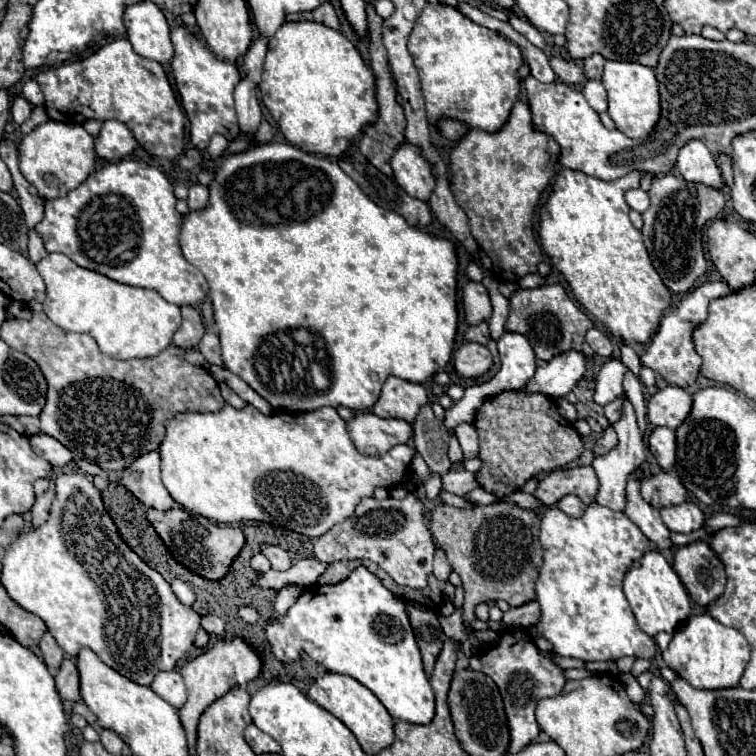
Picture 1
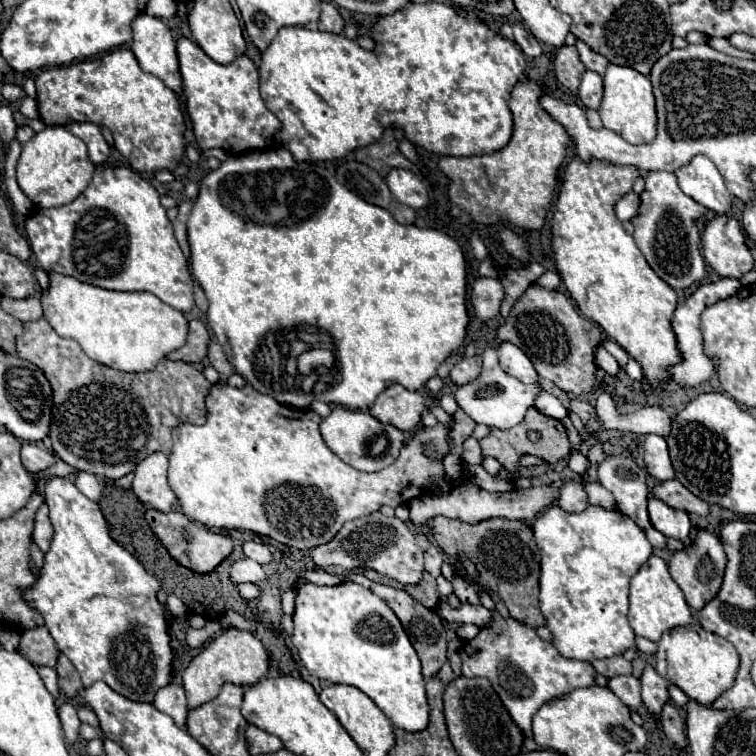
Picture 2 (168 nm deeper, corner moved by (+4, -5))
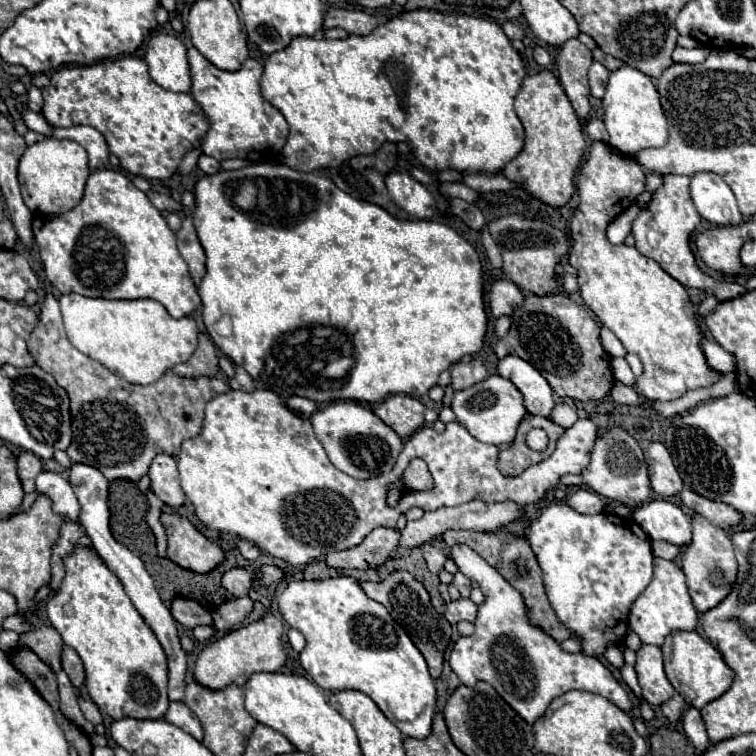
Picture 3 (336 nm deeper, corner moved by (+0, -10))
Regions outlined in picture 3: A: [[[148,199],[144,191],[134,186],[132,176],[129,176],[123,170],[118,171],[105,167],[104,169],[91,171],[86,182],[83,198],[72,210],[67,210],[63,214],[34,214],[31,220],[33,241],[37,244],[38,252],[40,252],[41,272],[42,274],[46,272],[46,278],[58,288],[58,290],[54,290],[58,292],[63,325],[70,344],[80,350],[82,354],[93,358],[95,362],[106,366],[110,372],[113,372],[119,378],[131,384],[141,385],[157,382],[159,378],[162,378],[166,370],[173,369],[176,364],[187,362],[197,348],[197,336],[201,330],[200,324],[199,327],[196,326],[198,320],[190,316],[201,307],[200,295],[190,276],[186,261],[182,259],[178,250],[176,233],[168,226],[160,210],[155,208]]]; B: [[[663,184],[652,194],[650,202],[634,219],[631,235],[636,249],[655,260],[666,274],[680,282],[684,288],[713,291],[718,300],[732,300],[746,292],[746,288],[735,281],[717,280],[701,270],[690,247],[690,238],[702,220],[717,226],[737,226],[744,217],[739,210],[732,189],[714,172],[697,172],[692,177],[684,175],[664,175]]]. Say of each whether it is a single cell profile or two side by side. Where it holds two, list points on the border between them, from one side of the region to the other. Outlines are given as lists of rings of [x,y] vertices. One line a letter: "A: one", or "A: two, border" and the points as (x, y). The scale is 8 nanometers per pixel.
A: two, border (58, 294), (74, 291), (89, 297), (156, 299), (174, 317), (189, 316)
B: two, border (691, 177), (688, 186), (689, 196), (695, 209), (703, 219)

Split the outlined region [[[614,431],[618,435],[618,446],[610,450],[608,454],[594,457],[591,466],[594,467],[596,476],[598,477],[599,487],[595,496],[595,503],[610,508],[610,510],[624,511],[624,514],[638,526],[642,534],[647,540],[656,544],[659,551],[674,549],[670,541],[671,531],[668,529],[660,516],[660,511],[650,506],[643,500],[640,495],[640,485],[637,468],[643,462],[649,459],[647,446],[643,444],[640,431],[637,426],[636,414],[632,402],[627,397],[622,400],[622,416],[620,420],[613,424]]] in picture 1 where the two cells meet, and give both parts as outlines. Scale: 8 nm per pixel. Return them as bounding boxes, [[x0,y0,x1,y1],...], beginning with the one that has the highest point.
[[591,397,649,511],[624,471,674,551]]

